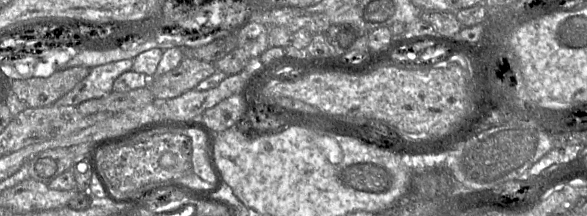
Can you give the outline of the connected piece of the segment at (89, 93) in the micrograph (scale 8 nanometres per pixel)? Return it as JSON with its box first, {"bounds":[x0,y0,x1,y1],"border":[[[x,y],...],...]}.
{"bounds":[54,59,133,107],"border":[[[124,59],[91,68],[86,78],[54,104],[77,107],[84,101],[108,96],[113,91],[114,81],[121,74],[131,71],[132,65],[133,59]]]}

